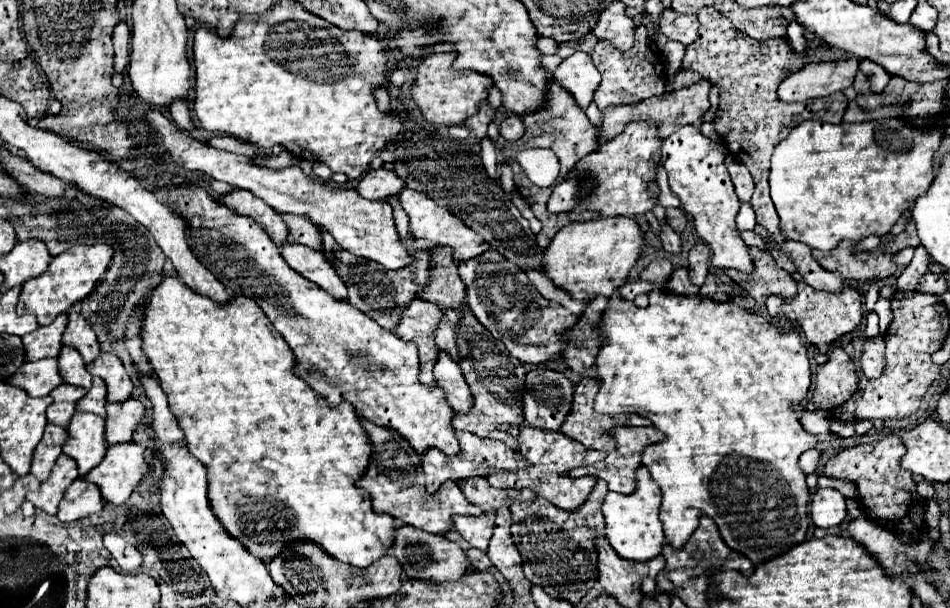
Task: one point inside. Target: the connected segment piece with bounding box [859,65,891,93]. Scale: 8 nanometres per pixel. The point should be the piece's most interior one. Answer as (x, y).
(879, 78)

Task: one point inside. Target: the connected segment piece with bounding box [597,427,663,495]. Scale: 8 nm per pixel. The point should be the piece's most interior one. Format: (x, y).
(618, 470)

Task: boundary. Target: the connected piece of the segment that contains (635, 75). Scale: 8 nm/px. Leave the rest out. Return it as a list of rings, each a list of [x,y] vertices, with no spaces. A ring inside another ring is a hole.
[[[643,25],[637,27],[635,31],[635,47],[629,49],[627,53],[619,53],[609,41],[599,41],[591,53],[595,67],[599,69],[603,81],[599,89],[595,91],[595,103],[603,111],[607,105],[619,105],[619,103],[637,103],[653,95],[663,95],[665,93],[665,67],[651,51],[649,37]]]

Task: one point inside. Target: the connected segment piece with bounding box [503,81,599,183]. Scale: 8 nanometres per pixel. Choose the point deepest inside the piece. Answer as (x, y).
(561, 125)

